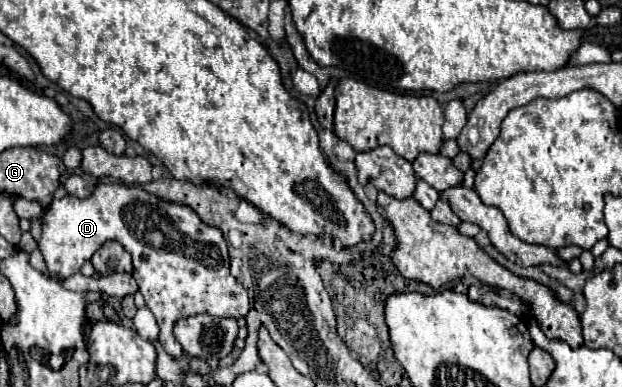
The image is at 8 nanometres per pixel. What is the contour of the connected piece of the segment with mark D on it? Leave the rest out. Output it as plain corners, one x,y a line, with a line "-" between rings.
99,183
87,199
77,199
73,195
67,195
63,199
51,201
47,211
43,213
43,235
39,241
39,251
43,253
47,271
57,273
61,277
71,277
109,239
119,241
125,247
125,251
133,257
133,277
139,285
141,295
145,297
147,307
151,309
151,313
159,323
161,329
159,341
163,343
163,347
171,357
183,355
181,345
173,337
173,325
177,319
199,315
199,313
239,319
249,313
247,291
239,283
239,279
235,279
229,271
229,253
221,229
205,225
191,207
171,203
165,199
159,201
155,195
143,191
139,185

